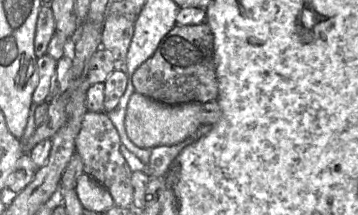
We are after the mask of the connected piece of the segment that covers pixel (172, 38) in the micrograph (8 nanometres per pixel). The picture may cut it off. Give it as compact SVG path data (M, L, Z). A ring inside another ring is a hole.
M207 23L197 25L176 24L161 40L154 54L143 62L132 76L135 92L166 105L206 103L218 97L214 37Z

